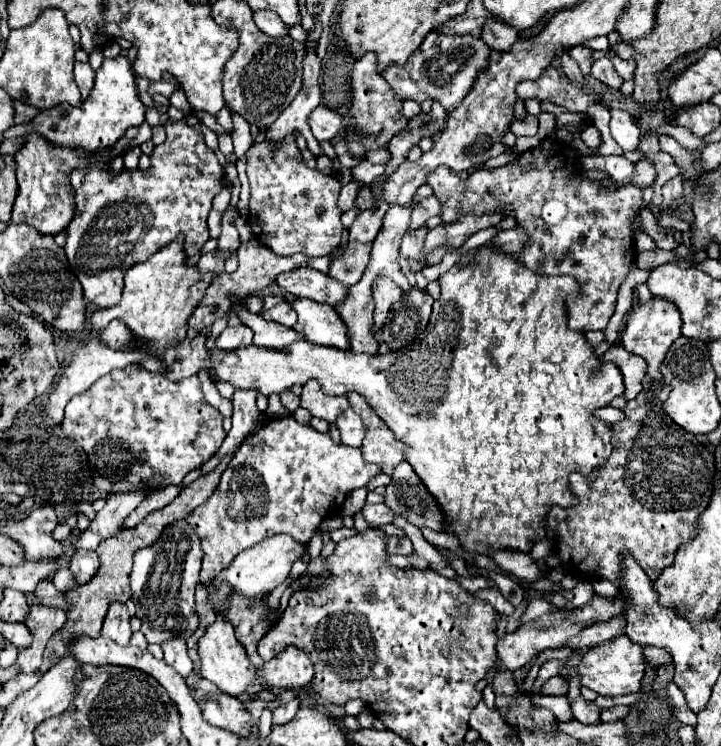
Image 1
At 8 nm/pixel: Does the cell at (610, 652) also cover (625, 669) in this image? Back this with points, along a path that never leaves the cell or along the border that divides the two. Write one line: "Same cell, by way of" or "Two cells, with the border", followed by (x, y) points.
Same cell, by way of (619, 661)

